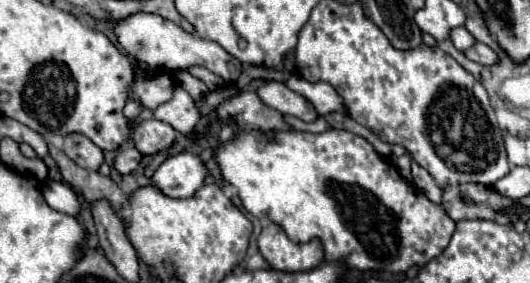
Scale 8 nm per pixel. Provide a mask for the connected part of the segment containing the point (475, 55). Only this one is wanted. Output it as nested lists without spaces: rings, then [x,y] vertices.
[[[476,42],[476,44],[466,52],[466,56],[468,56],[470,60],[482,64],[482,66],[494,66],[494,64],[500,62],[498,54],[496,54],[490,46],[486,46],[486,44],[482,44],[482,42]]]

